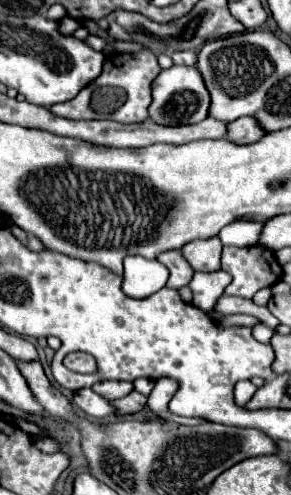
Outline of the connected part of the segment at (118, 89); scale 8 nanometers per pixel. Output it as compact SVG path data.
M149 50L123 54L123 64L117 64L115 56L109 56L103 64L103 72L97 80L89 82L77 98L53 104L49 110L61 118L85 118L85 120L115 120L121 124L135 124L149 118L147 108L151 104L151 82L161 72L157 56Z

